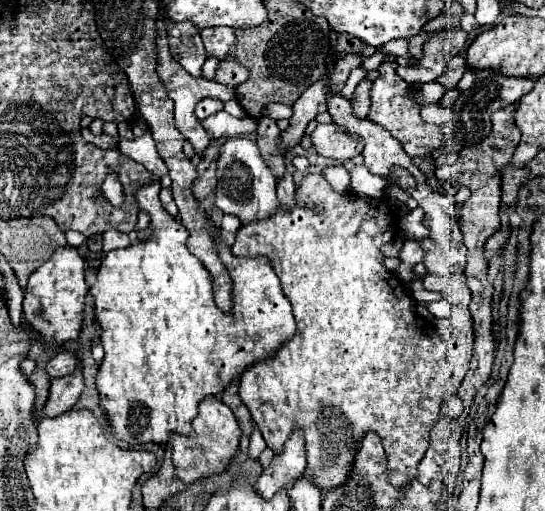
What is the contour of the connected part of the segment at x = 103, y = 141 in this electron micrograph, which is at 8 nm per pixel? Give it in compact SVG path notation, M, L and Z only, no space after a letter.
M81 128L80 132L84 140L88 143L98 146L98 148L116 148L118 144L114 142L114 138L110 138L110 135L102 134L95 136L88 128Z

